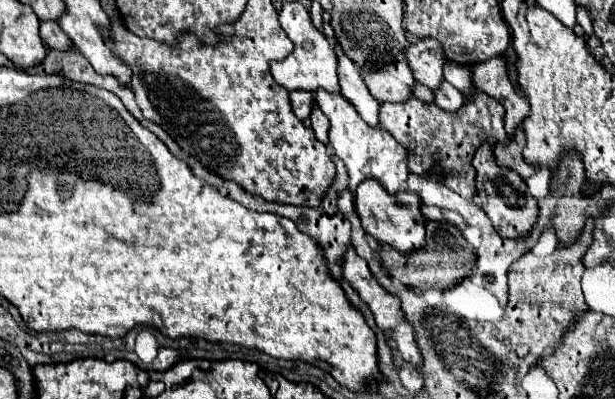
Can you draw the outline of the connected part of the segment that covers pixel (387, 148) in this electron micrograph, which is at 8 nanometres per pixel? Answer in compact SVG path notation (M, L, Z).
M317 91L315 101L319 109L325 113L325 117L329 119L329 145L347 167L351 193L365 179L377 179L391 195L401 191L409 175L409 169L407 169L409 153L405 151L405 147L401 147L401 143L397 143L385 129L369 127L361 119L361 115L357 115L357 109L343 95Z

